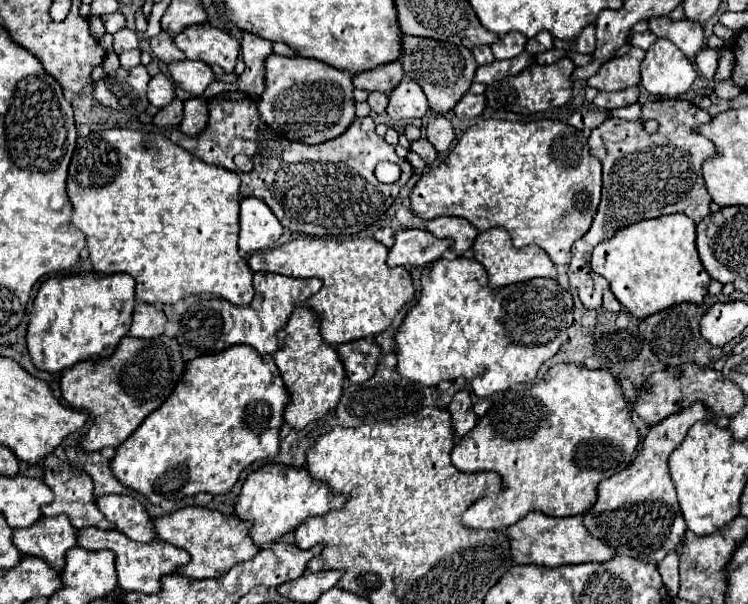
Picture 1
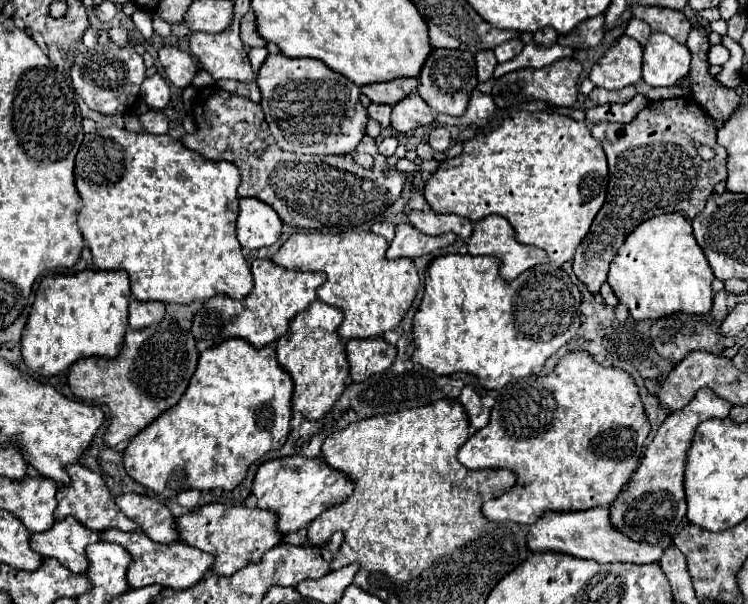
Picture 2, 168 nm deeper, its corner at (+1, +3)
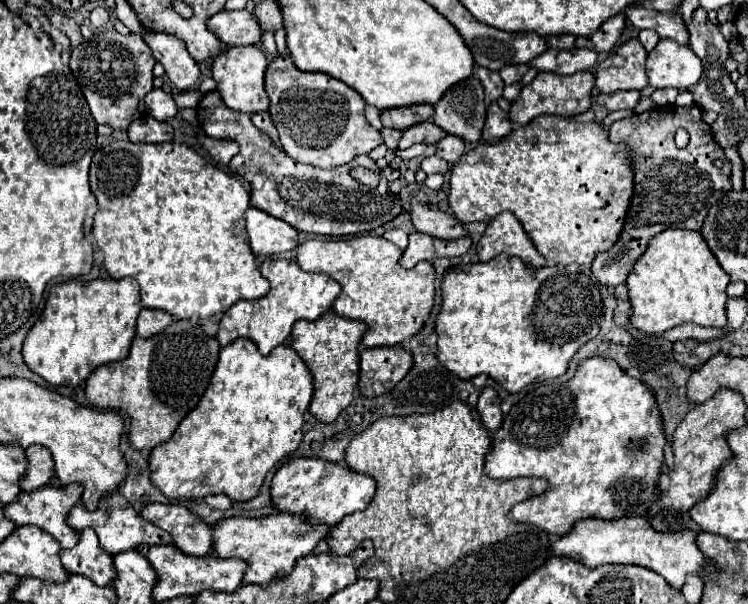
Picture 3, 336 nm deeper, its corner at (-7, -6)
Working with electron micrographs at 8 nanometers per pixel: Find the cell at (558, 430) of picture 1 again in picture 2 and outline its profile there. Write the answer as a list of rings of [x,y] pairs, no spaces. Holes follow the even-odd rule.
[[[577,350],[565,354],[549,376],[517,380],[497,390],[497,404],[491,410],[489,424],[465,442],[457,458],[469,470],[504,468],[517,474],[517,484],[509,494],[483,504],[485,518],[535,524],[549,510],[569,512],[611,506],[639,466],[649,432],[651,424],[631,374],[619,368],[605,368],[589,352]]]

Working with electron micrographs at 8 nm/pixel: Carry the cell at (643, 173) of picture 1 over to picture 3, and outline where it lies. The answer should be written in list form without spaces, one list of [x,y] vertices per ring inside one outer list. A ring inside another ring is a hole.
[[[665,105],[641,115],[635,113],[633,117],[615,121],[609,127],[609,141],[625,143],[631,149],[629,161],[633,163],[633,197],[617,243],[597,255],[591,265],[591,273],[597,283],[605,287],[617,287],[619,283],[625,283],[629,271],[633,269],[633,263],[641,257],[647,241],[653,235],[669,227],[691,231],[701,229],[709,207],[731,191],[731,161],[713,141],[711,127],[701,121],[699,105]],[[679,127],[683,127],[691,137],[685,149],[677,149],[673,141]],[[715,159],[723,161],[723,169],[713,167]]]

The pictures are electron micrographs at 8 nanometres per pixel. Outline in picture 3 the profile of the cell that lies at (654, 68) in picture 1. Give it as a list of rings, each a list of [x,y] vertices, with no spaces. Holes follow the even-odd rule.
[[[661,39],[647,57],[647,77],[655,89],[687,89],[699,81],[701,71],[701,59],[677,41]]]

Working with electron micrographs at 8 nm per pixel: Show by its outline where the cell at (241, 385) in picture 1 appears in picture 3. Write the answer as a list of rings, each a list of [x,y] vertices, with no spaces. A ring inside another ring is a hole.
[[[237,339],[237,341],[229,343],[219,353],[219,361],[217,361],[217,367],[213,371],[213,379],[209,381],[209,387],[205,389],[205,395],[201,397],[201,403],[197,403],[197,407],[181,421],[181,427],[177,427],[177,435],[173,435],[173,439],[169,439],[169,443],[161,443],[161,447],[155,447],[151,451],[151,455],[149,455],[149,479],[151,479],[151,483],[169,499],[203,499],[207,495],[217,495],[217,493],[227,495],[231,501],[249,501],[249,499],[253,499],[259,493],[259,487],[261,487],[267,471],[275,463],[279,463],[281,459],[285,459],[287,455],[291,455],[299,447],[299,443],[303,439],[301,427],[303,427],[303,421],[305,421],[305,411],[309,407],[311,395],[313,395],[311,373],[309,373],[307,365],[301,361],[301,357],[289,345],[275,347],[267,357],[263,357],[257,351],[257,345],[253,341],[249,341],[249,339]]]

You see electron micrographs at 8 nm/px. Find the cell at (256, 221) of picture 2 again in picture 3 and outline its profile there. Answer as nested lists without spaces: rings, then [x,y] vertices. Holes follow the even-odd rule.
[[[255,207],[247,209],[245,219],[253,255],[277,255],[297,247],[299,233],[289,223]]]

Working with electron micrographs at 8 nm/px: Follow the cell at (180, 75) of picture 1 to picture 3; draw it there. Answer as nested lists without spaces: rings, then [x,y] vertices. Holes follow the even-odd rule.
[[[147,31],[143,39],[151,47],[153,57],[163,63],[165,75],[179,91],[189,91],[195,87],[199,81],[199,65],[185,51],[185,43],[181,43],[181,39],[153,31]]]

